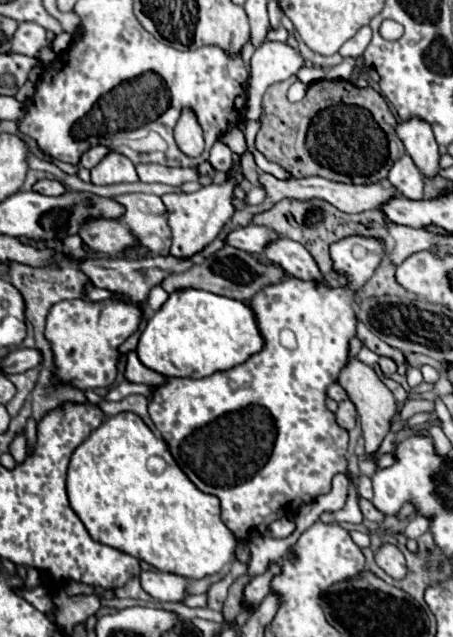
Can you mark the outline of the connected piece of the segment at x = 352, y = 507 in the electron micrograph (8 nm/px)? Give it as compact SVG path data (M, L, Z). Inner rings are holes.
M346 471L346 475L348 475L348 481L350 481L350 491L348 491L348 501L346 501L346 505L340 509L340 511L336 511L336 513L328 513L328 515L322 515L320 519L324 521L324 523L330 523L330 521L338 521L338 523L342 523L342 521L348 521L348 523L360 523L364 517L362 517L362 511L358 509L358 503L356 503L356 497L358 497L358 493L356 493L356 487L354 487L354 479L352 479L352 473L350 471Z

